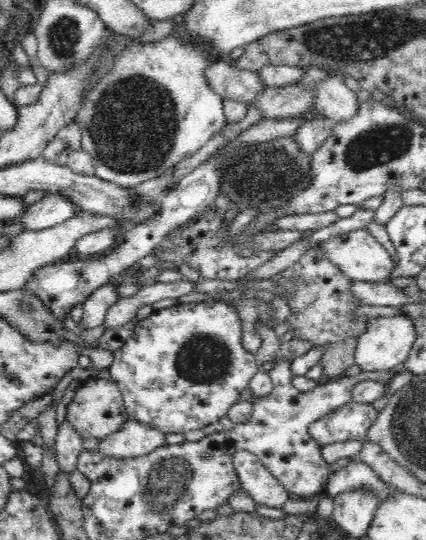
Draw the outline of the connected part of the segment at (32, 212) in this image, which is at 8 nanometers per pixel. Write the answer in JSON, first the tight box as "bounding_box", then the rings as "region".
{"bounding_box":[17,191,76,230],"region":[[[44,191],[43,197],[29,204],[17,222],[23,225],[25,230],[49,229],[72,219],[76,209],[71,199],[63,197],[63,194]]]}

